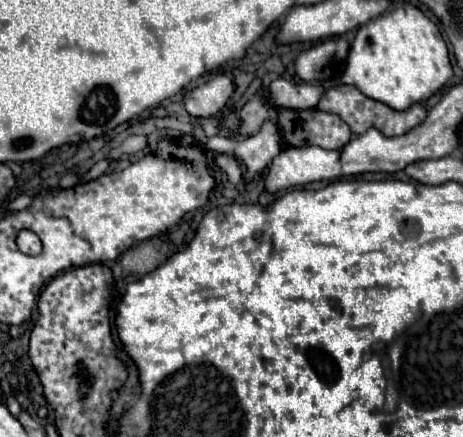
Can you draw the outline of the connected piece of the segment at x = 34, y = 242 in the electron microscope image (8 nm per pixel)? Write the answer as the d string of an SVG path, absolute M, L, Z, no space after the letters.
M19 231L17 245L25 255L39 255L39 249L41 249L39 237L35 237L35 233L31 231Z

